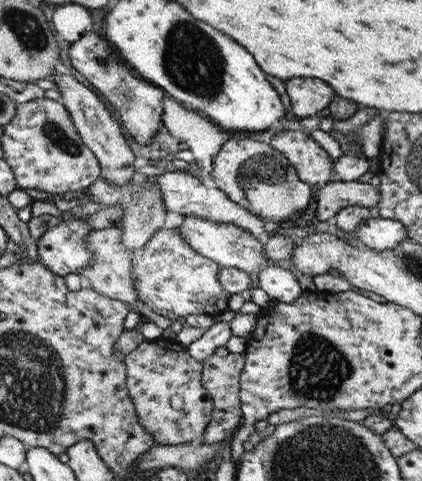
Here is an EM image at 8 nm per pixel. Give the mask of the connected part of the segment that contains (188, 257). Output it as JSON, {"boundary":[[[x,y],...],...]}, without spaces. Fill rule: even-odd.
{"boundary":[[[160,229],[155,236],[142,248],[133,262],[133,286],[137,290],[138,301],[144,302],[154,313],[176,321],[180,317],[188,317],[190,314],[215,316],[230,310],[228,306],[231,294],[220,282],[219,271],[222,265],[215,260],[210,260],[198,254],[188,241],[176,229]]]}

